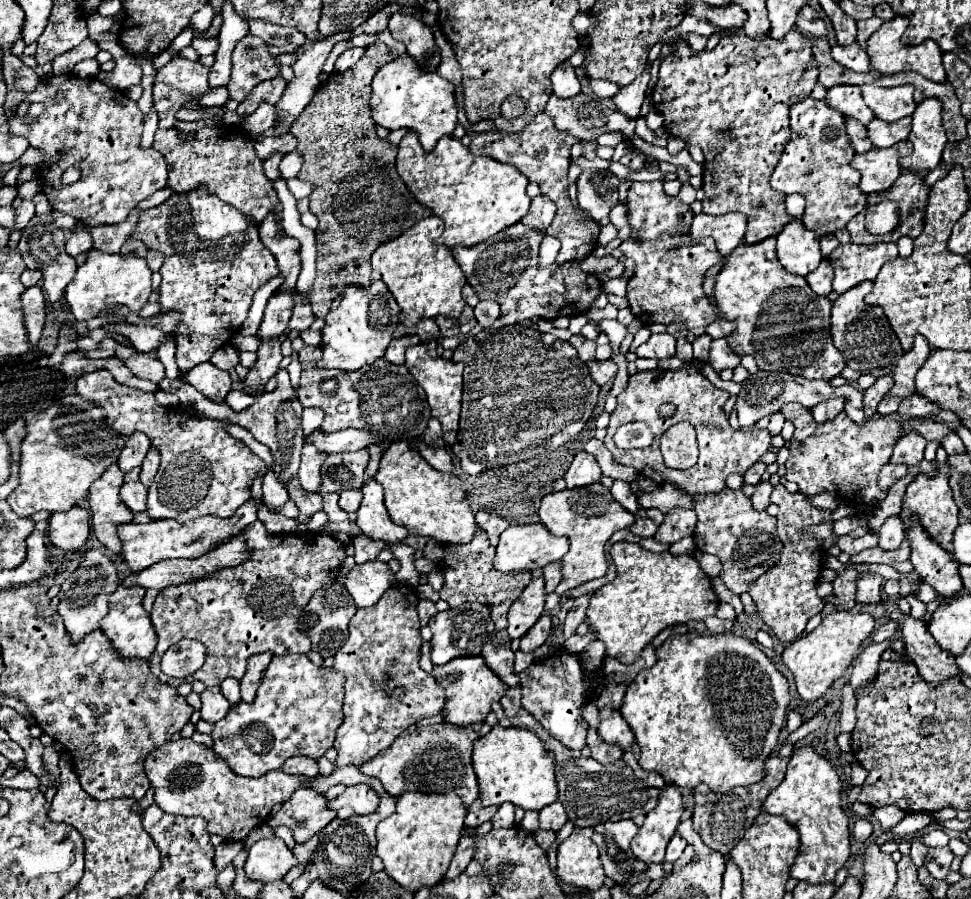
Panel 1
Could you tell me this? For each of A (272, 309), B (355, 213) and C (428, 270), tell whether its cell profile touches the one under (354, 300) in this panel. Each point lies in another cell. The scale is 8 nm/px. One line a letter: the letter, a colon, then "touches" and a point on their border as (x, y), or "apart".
A: apart
B: touches (341, 291)
C: touches (391, 295)

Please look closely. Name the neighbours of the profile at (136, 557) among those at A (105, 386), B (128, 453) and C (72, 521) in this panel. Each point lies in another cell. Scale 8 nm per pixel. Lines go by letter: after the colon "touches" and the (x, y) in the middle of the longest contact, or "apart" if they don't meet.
A: touches (203, 515)
B: apart
C: apart

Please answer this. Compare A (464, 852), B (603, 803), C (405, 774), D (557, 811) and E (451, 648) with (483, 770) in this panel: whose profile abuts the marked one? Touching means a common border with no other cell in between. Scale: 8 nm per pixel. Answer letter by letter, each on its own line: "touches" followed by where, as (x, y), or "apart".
A: apart
B: touches (557, 788)
C: touches (473, 767)
D: touches (548, 803)
E: apart

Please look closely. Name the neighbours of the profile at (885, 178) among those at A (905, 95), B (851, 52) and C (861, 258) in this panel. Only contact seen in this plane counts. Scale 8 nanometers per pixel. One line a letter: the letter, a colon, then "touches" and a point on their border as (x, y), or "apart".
A: apart
B: apart
C: apart

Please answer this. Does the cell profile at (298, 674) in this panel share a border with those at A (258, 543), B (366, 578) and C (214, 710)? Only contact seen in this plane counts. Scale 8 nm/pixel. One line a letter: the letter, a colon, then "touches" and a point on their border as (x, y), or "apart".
A: touches (288, 653)
B: apart
C: touches (223, 716)

